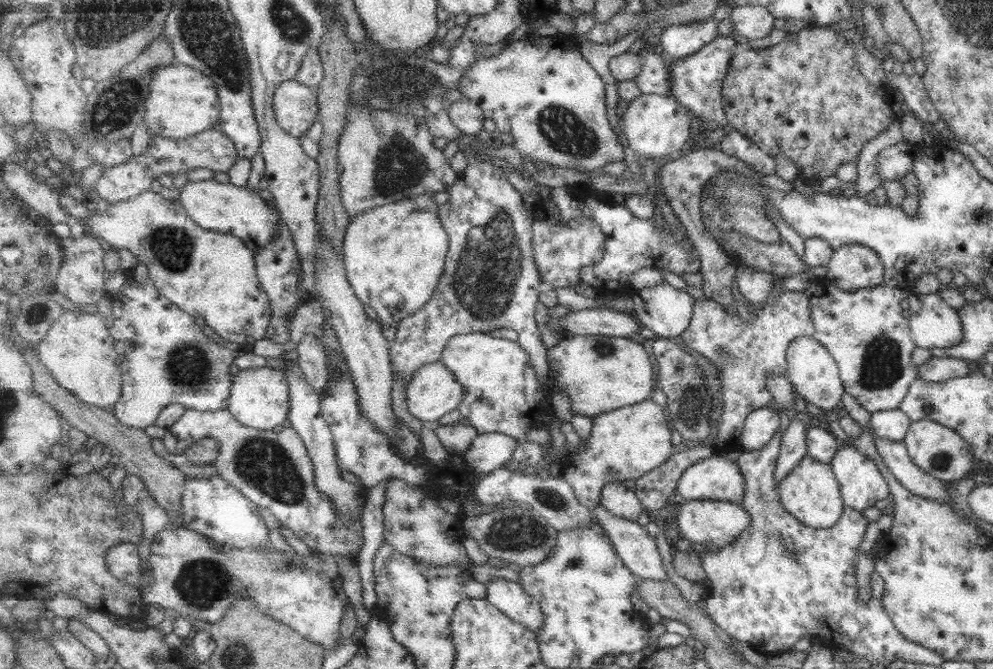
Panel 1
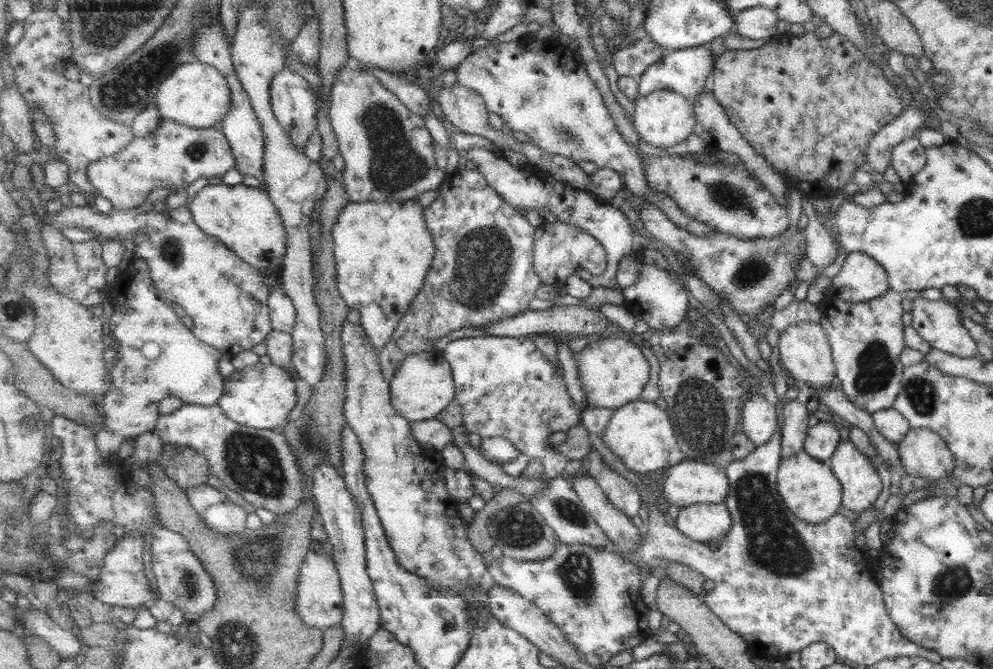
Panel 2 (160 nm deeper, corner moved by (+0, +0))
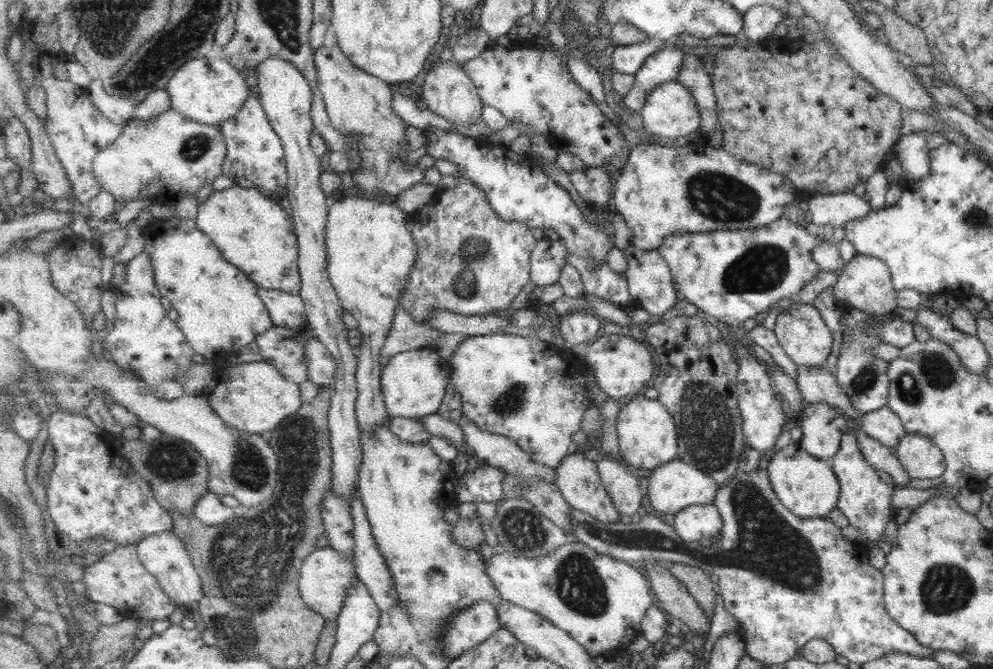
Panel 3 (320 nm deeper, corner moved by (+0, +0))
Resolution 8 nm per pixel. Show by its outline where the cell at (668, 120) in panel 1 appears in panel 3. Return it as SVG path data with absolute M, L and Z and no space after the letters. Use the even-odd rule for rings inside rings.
M669 81L655 87L648 96L646 105L640 112L648 134L653 134L661 140L677 140L683 142L697 135L701 127L700 105L693 93L679 81Z

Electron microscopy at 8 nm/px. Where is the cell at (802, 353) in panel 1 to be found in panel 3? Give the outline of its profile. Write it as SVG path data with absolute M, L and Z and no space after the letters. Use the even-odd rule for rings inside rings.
M795 298L794 303L776 316L774 331L778 345L787 356L789 365L817 368L825 362L831 348L831 333L820 313L810 303L801 303Z

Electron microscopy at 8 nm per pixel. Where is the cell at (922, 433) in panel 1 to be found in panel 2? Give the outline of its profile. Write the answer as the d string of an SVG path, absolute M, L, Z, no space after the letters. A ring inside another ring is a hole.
M928 428L909 429L896 447L898 461L909 476L937 480L947 477L954 467L951 452Z

